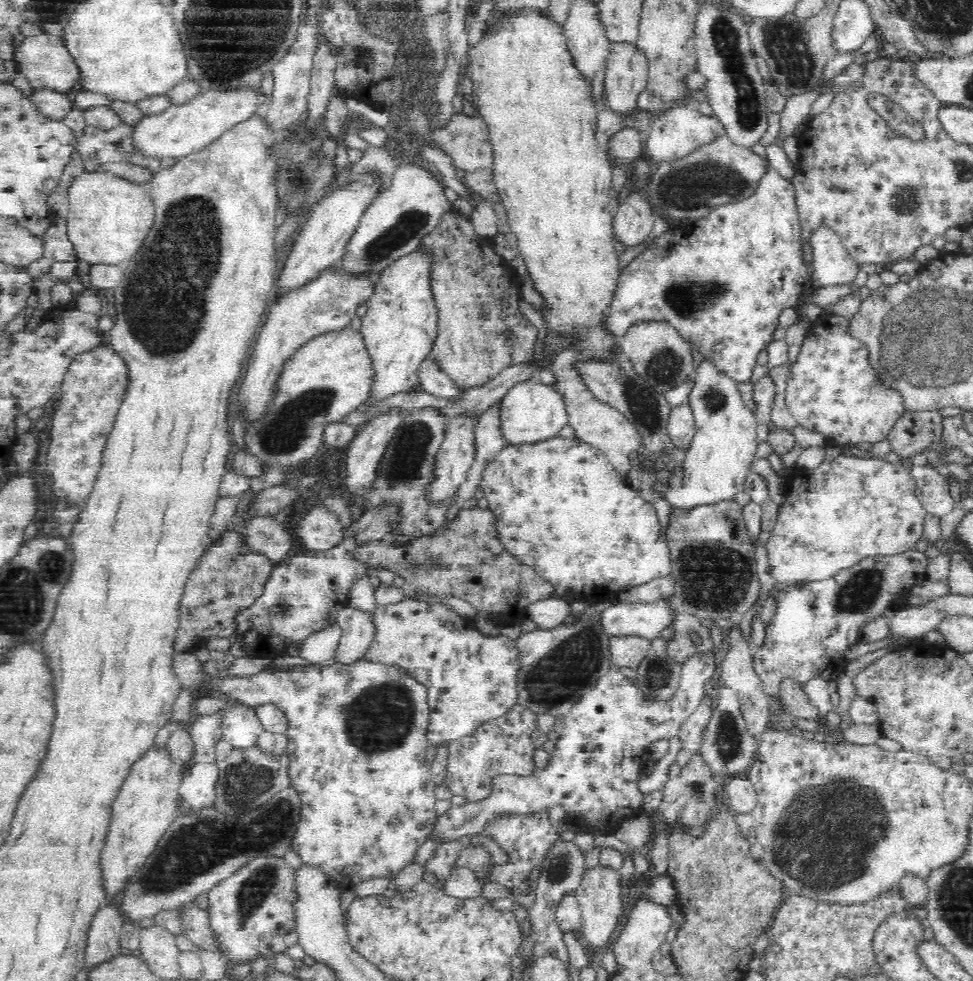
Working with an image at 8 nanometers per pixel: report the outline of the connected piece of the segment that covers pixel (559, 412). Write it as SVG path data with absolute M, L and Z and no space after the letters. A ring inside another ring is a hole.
M523 380L512 385L508 392L497 403L497 420L499 420L499 431L501 438L508 445L532 444L556 437L558 431L567 424L567 414L561 396L551 386L544 383Z

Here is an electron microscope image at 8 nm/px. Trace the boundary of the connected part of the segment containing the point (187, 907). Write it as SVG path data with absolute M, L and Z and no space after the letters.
M189 903L184 905L182 911L184 911L184 914L182 914L184 932L192 942L192 946L198 950L216 951L221 954L223 950L219 950L219 942L217 942L217 935L212 929L208 910Z

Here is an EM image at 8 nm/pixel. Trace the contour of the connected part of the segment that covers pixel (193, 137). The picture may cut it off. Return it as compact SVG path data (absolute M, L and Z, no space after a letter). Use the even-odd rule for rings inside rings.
M240 88L240 90L222 91L216 92L210 90L210 92L199 92L196 98L193 98L190 102L182 105L172 105L165 108L161 113L155 115L144 115L140 117L135 123L132 123L132 150L138 152L140 156L144 158L156 158L156 159L177 159L178 157L185 157L192 154L202 147L214 142L219 136L228 130L233 124L238 121L249 117L254 111L258 111L258 108L262 106L265 108L268 98L258 90L253 92L251 88Z

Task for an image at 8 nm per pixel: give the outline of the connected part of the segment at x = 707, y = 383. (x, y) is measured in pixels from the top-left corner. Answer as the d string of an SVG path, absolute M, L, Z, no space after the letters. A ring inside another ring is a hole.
M702 360L695 368L694 388L690 392L689 405L695 420L695 431L685 451L682 482L679 489L660 492L664 502L668 502L671 510L692 510L704 504L718 504L735 500L738 493L743 493L746 474L751 471L755 459L757 420L754 413L745 404L735 382L722 376L707 360Z

